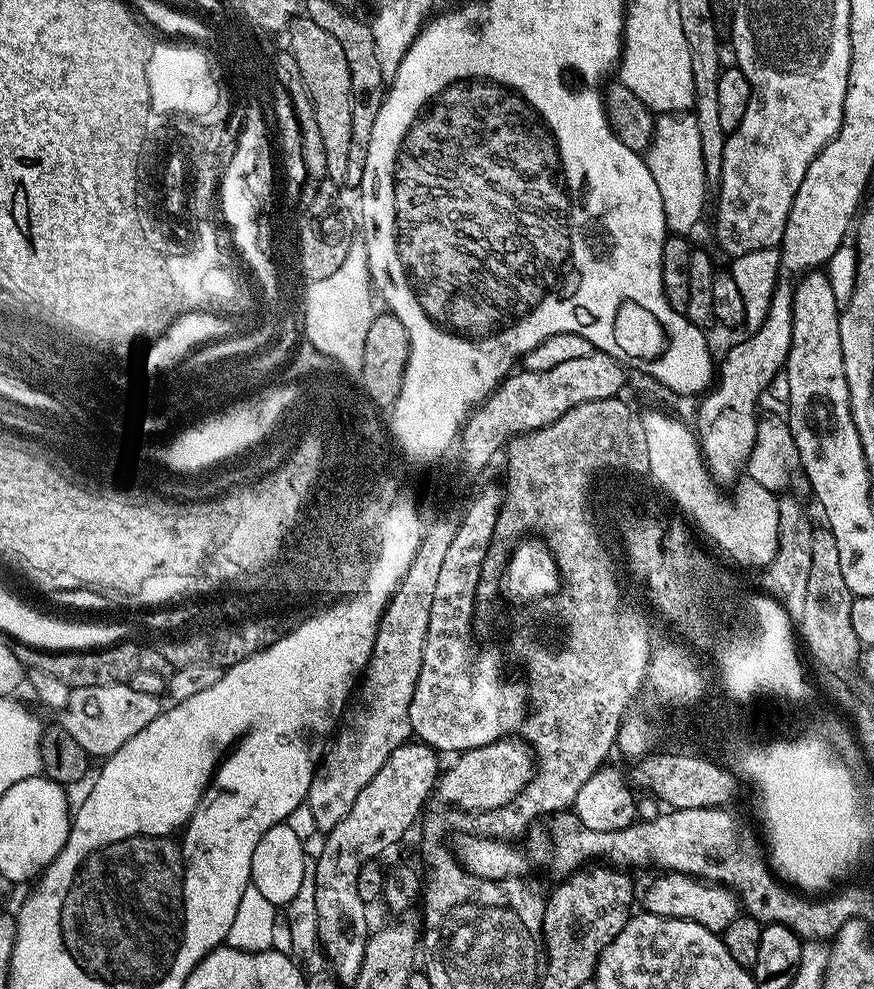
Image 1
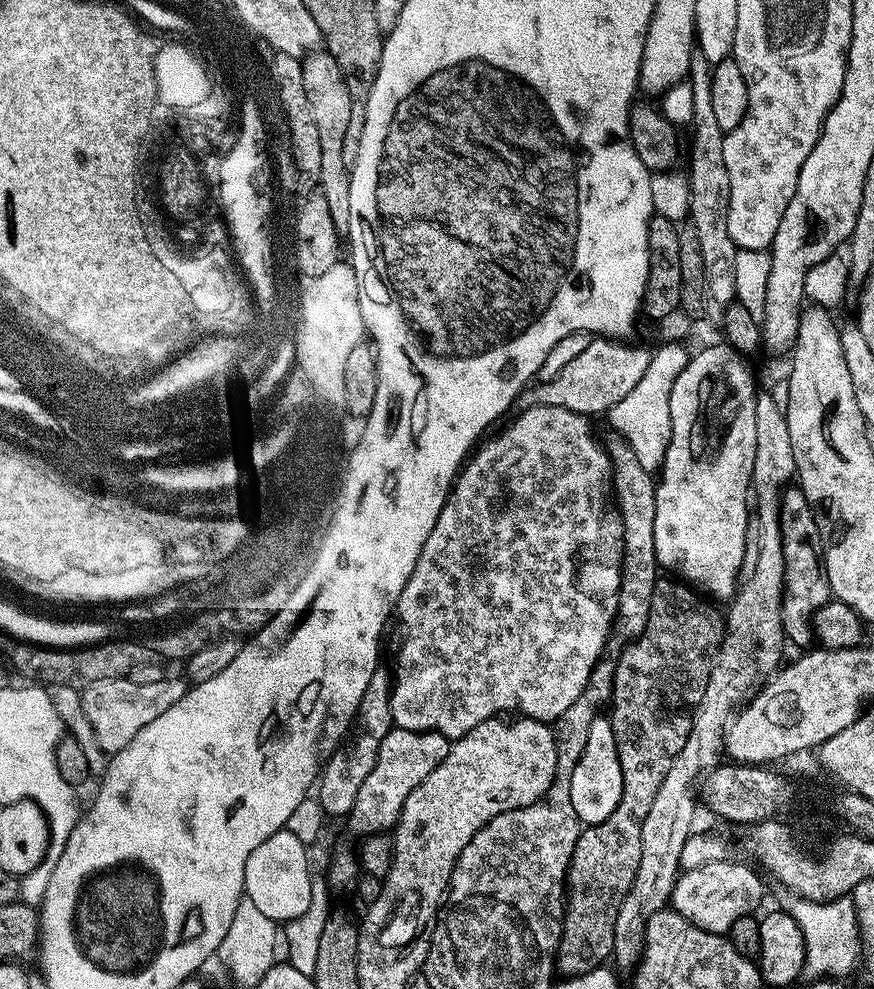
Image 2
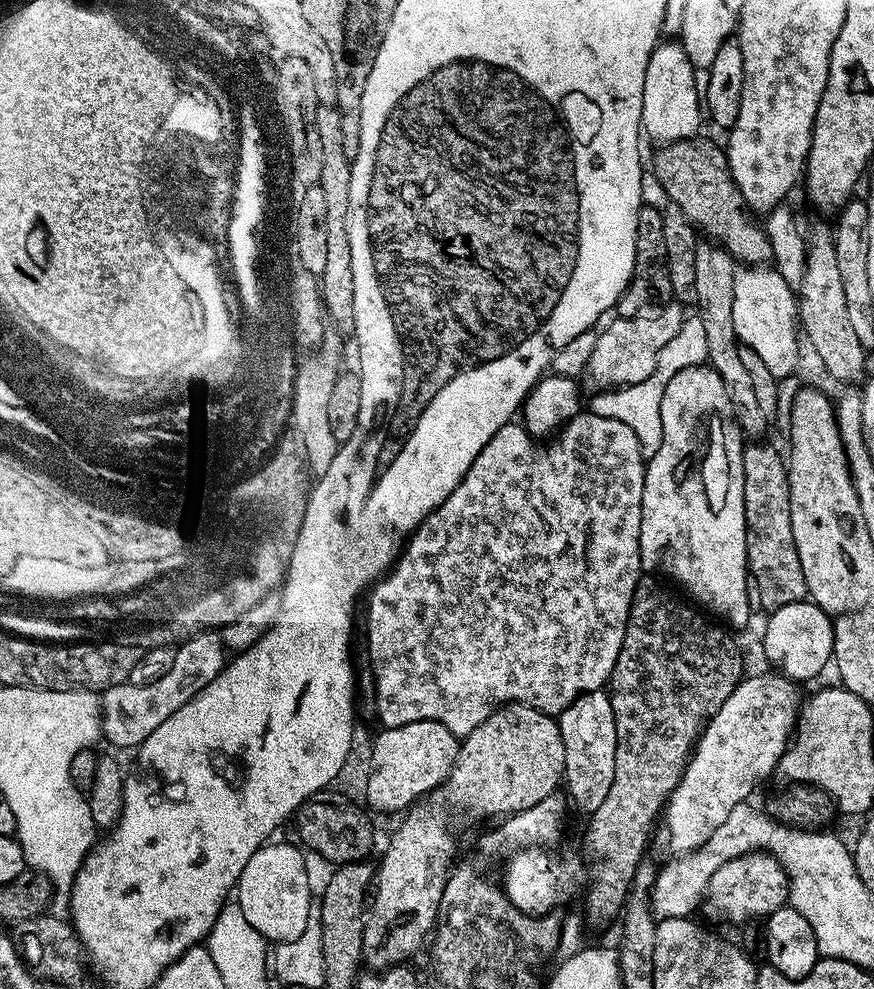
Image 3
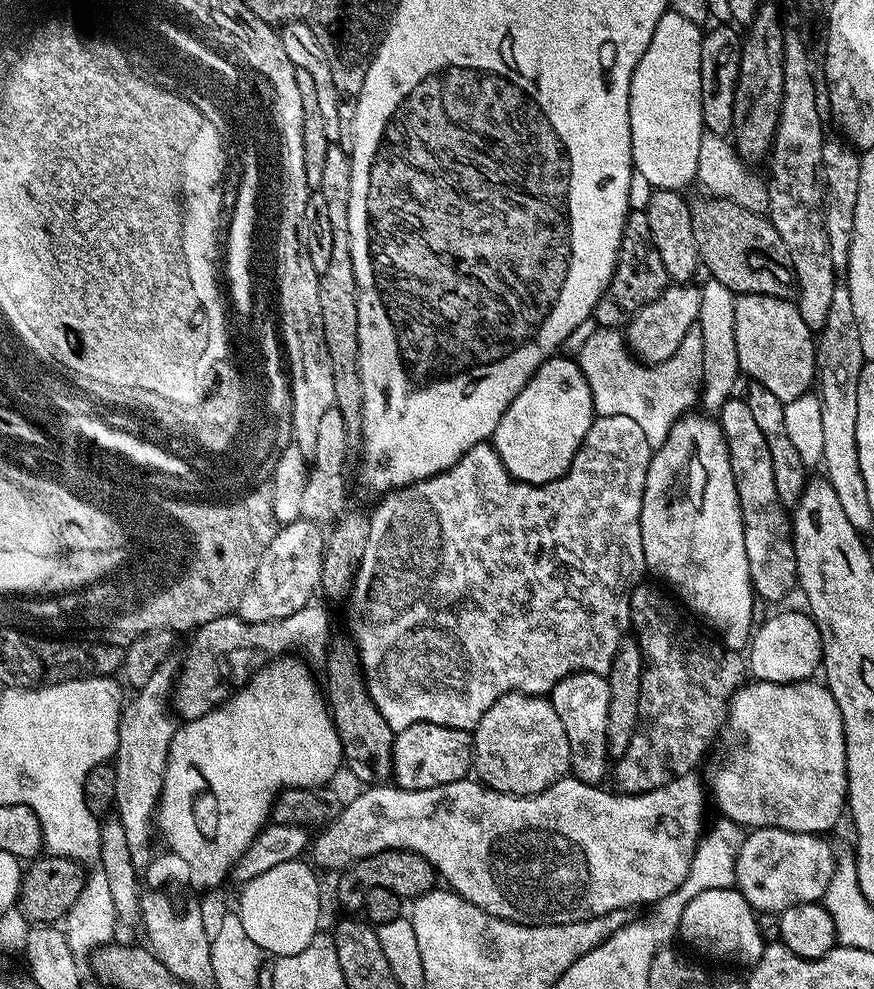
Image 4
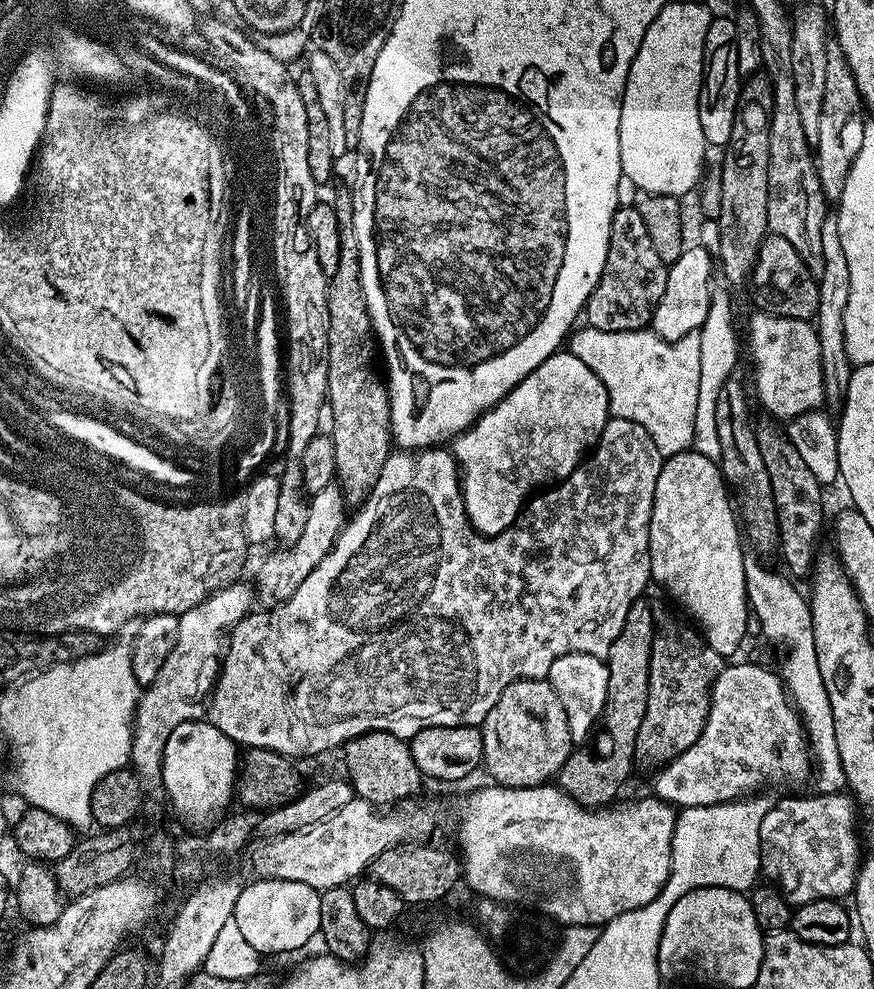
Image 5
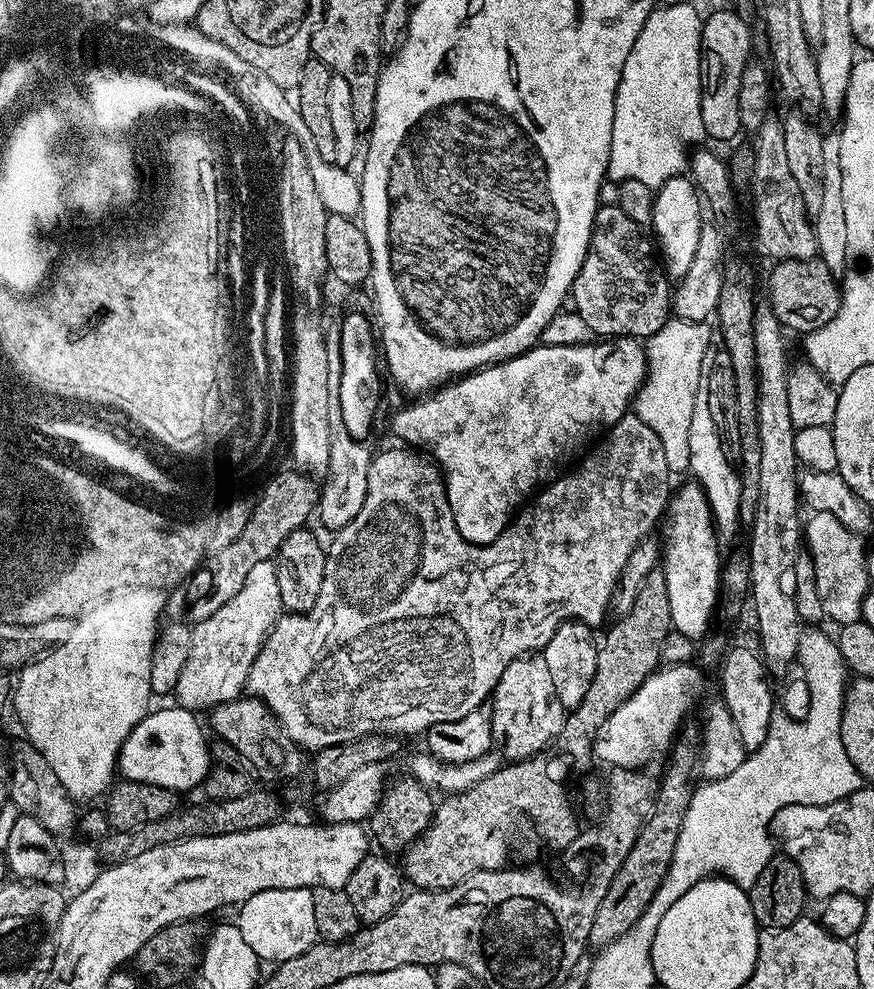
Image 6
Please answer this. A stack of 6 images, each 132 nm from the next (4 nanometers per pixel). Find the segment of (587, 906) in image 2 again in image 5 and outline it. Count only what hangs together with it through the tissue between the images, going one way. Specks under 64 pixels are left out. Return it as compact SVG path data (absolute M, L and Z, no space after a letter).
M653 601L652 617L656 633L650 654L650 686L646 698L646 718L636 739L636 760L651 770L659 769L678 758L702 734L708 717L710 691L718 674L726 667L725 657L704 641L691 623L683 624L666 605Z

